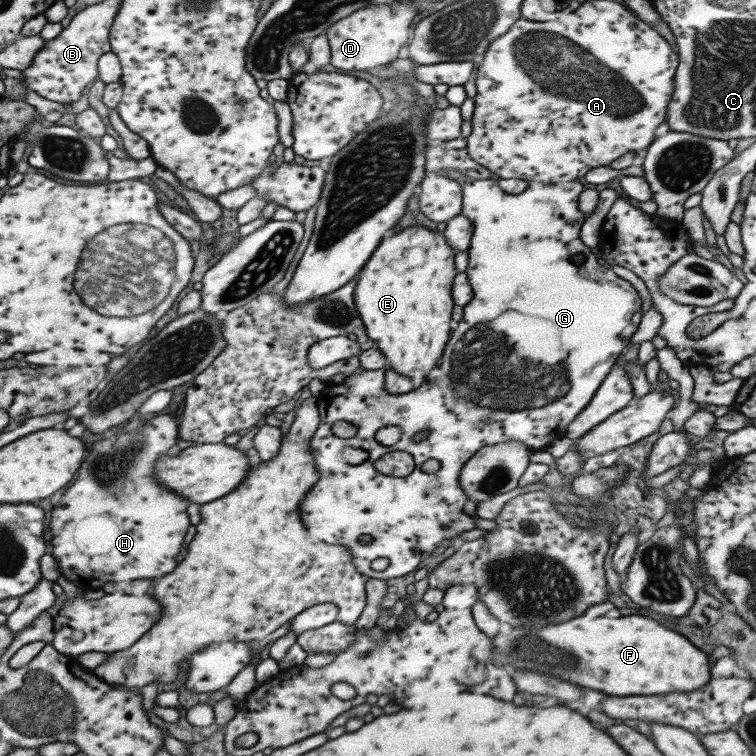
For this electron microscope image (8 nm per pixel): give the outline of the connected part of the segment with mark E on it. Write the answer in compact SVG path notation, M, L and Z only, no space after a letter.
M409 226L397 234L383 238L356 274L353 300L365 333L384 354L387 367L408 376L412 380L413 389L432 377L430 372L437 366L452 330L449 324L453 322L449 320L449 314L454 304L449 290L456 275L454 255L453 250L445 244L442 233L427 230L423 226Z

